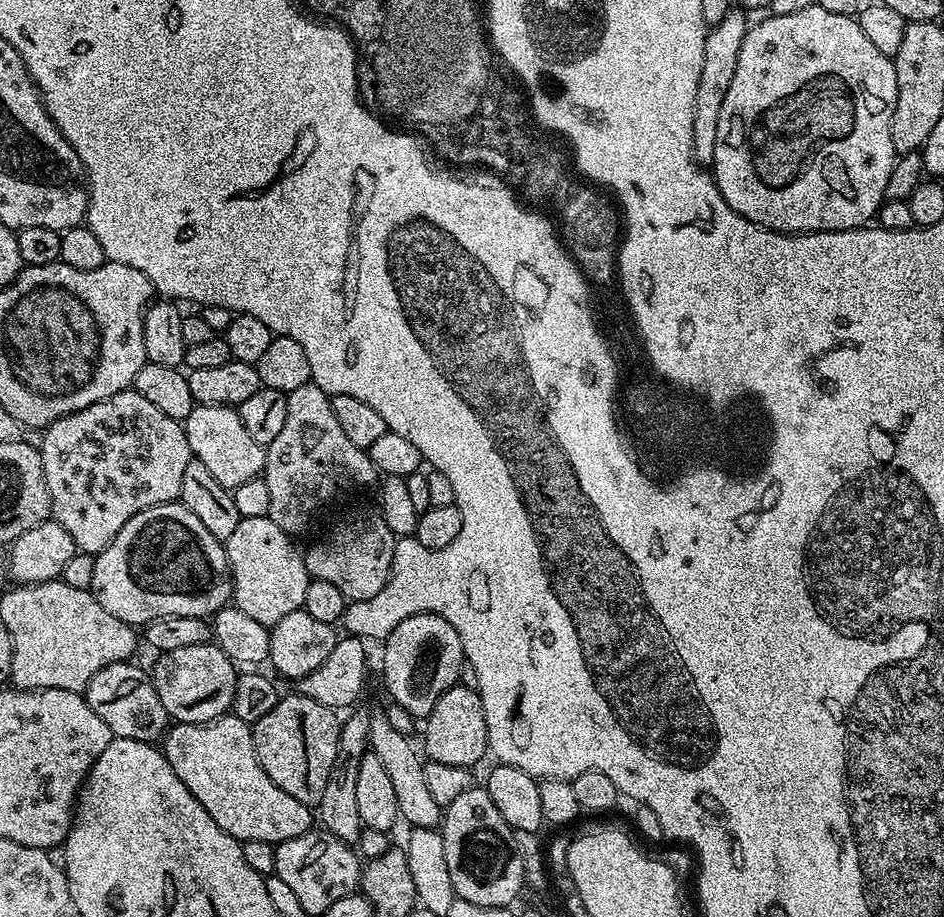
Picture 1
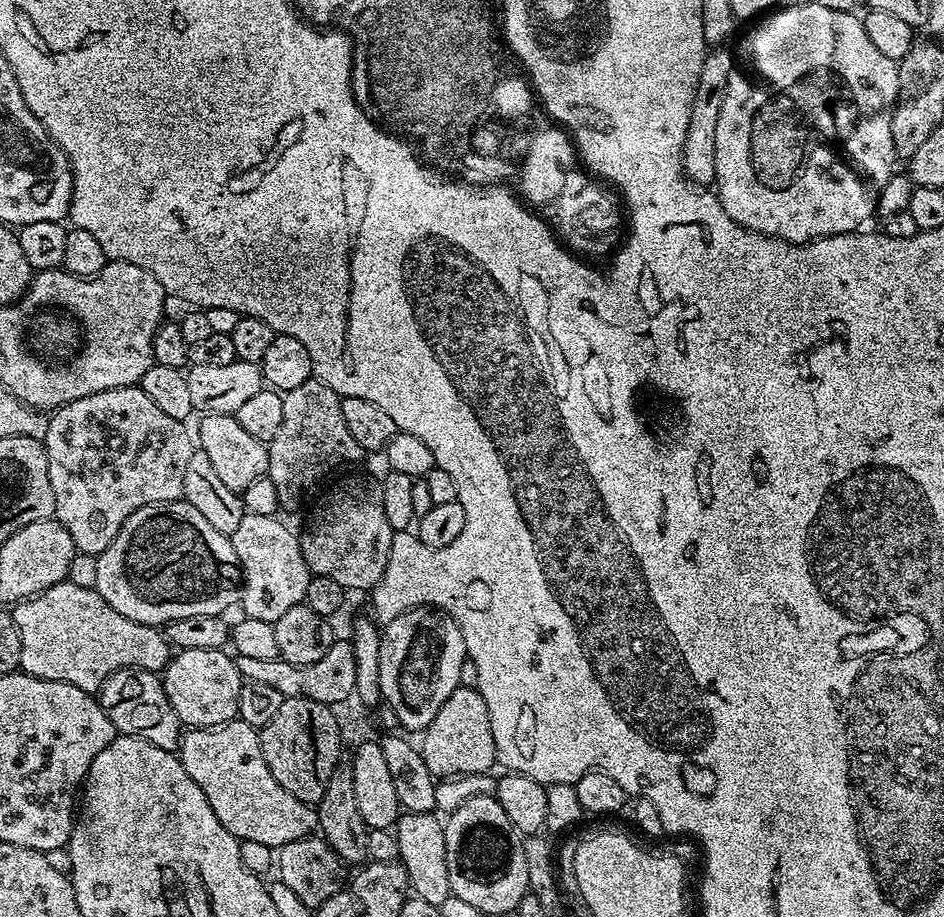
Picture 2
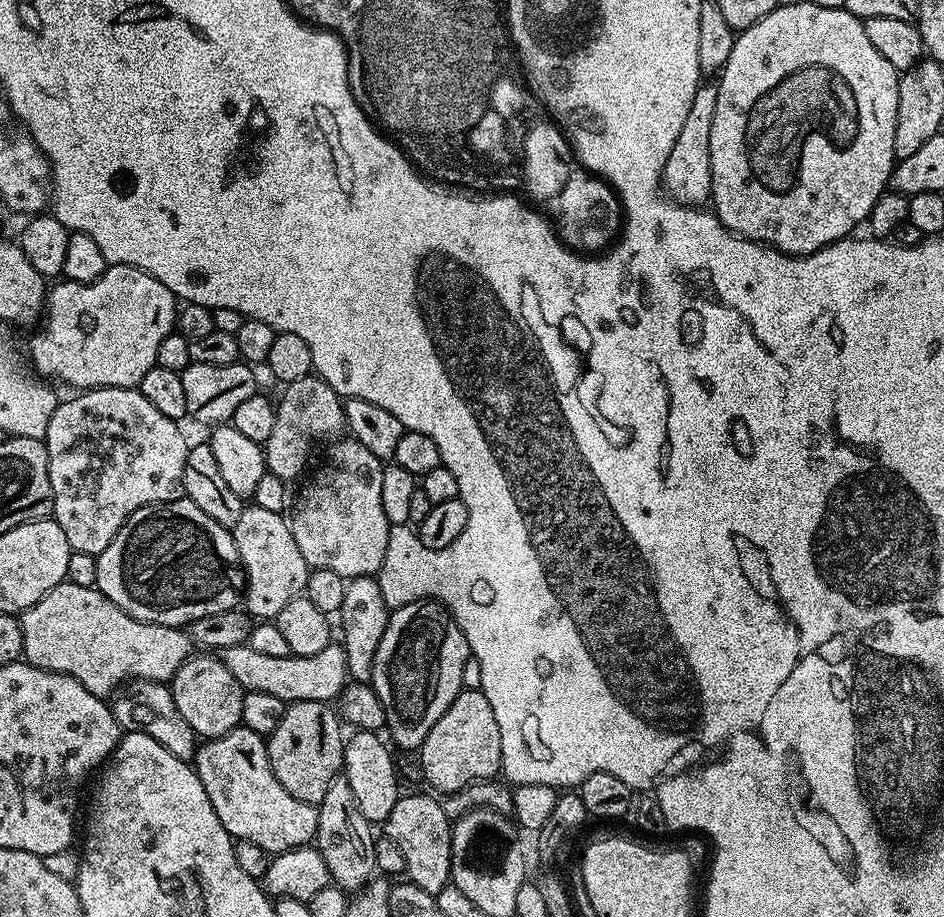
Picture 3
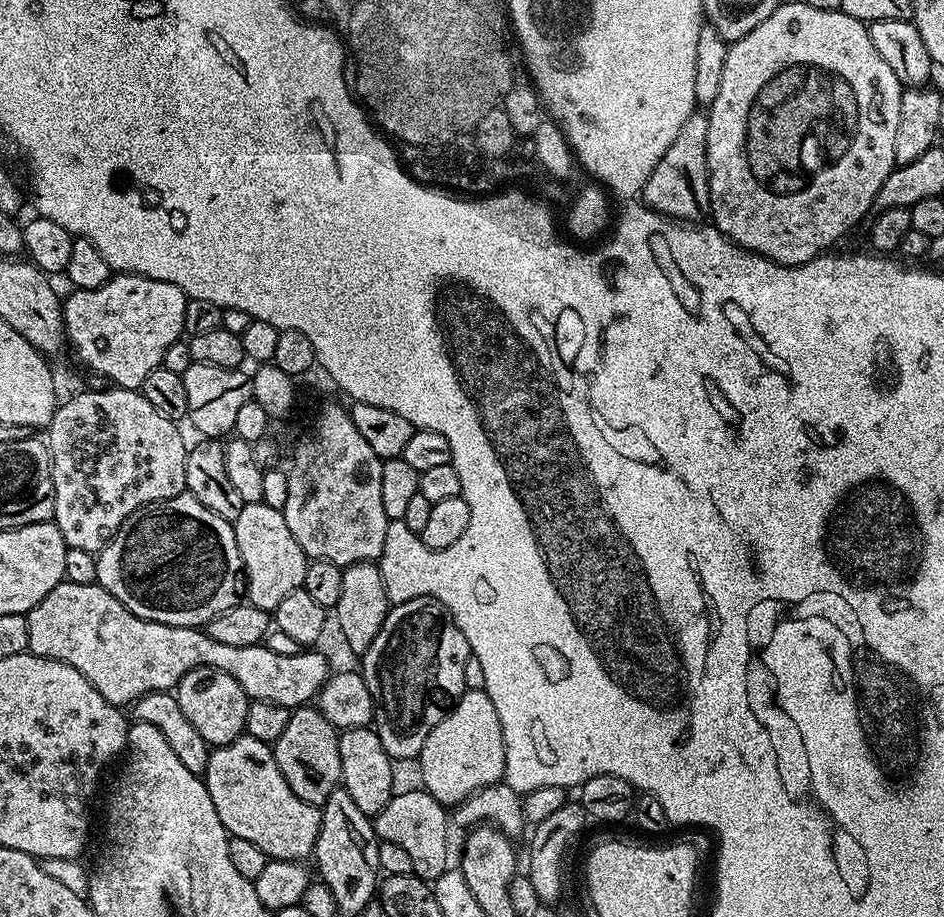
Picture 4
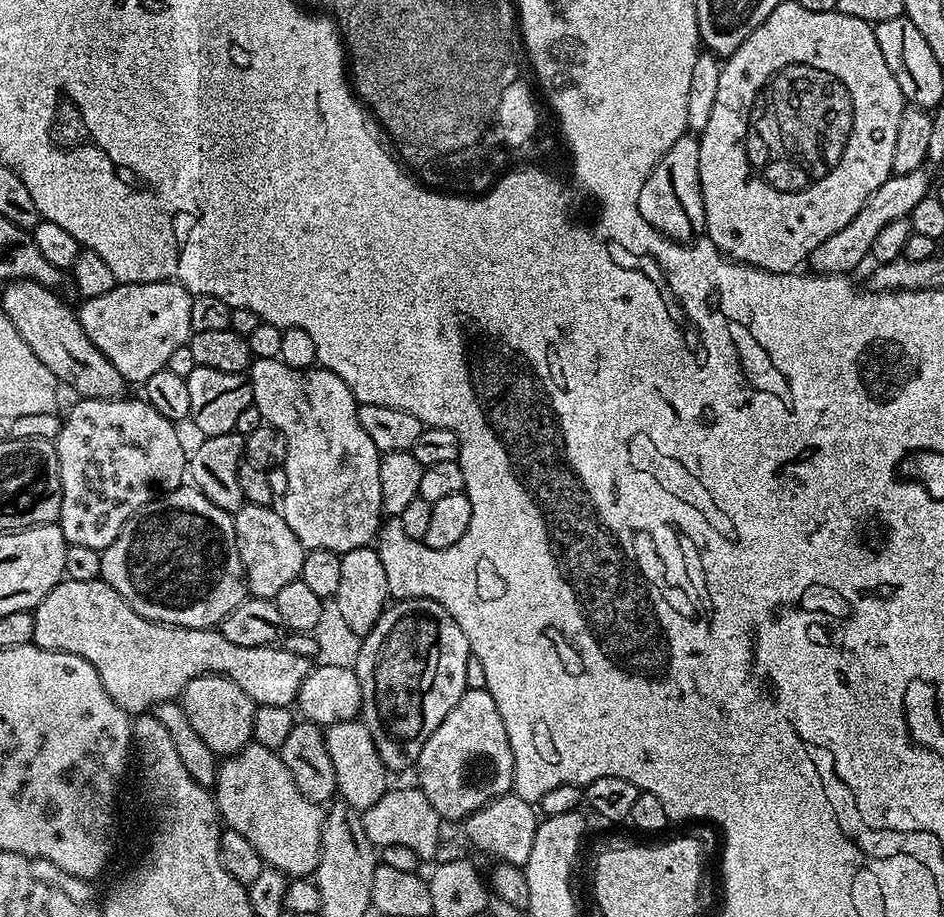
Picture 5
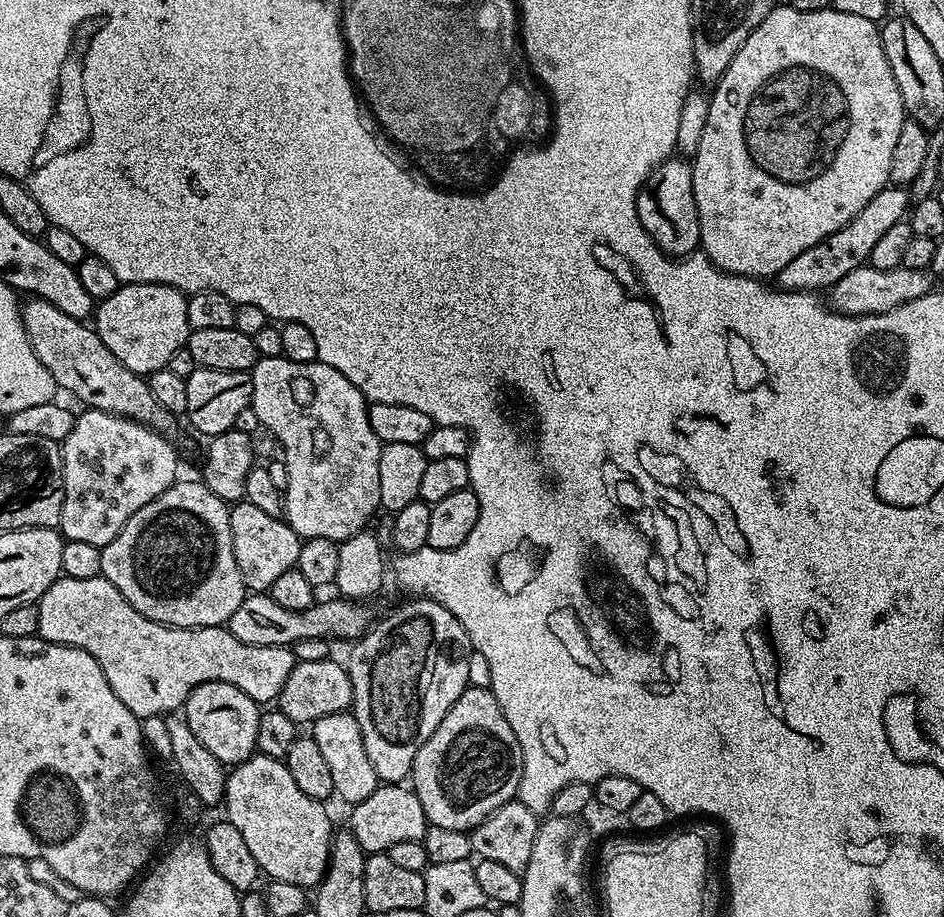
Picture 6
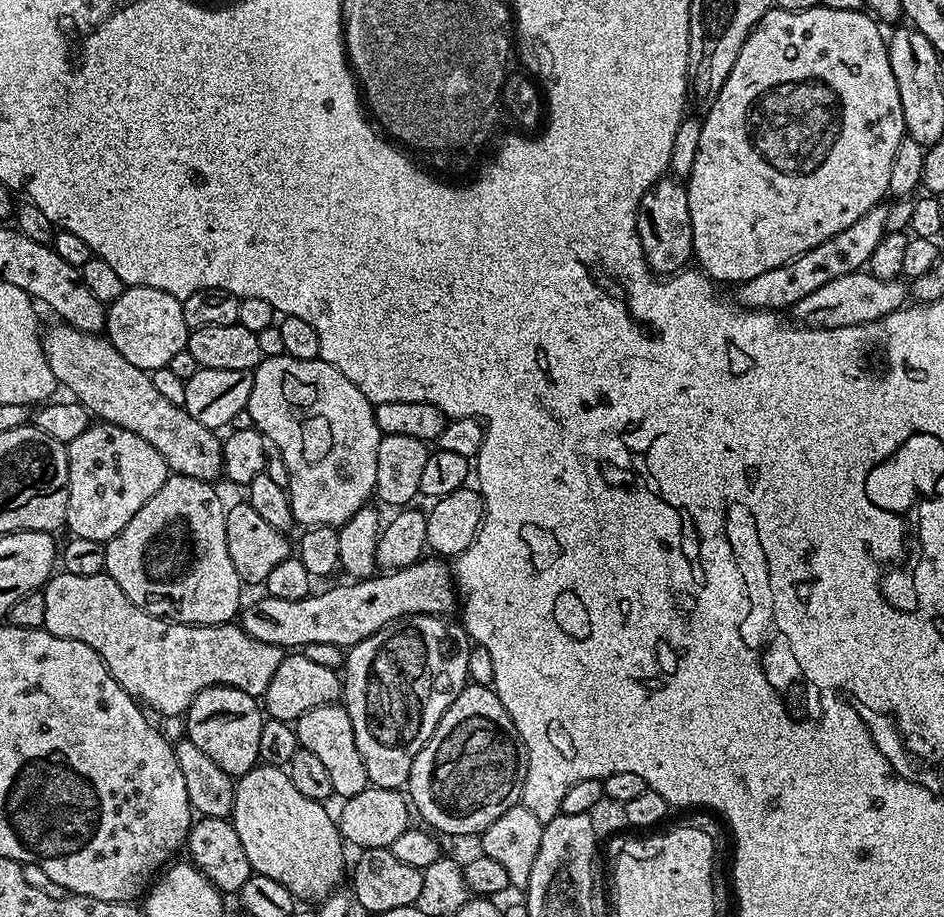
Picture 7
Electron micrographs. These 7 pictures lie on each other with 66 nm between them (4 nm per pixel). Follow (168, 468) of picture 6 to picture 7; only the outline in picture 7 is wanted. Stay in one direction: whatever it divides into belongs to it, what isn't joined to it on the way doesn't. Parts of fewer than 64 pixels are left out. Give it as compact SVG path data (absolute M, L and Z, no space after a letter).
M103 422L89 423L87 430L78 434L66 445L68 449L68 501L66 502L66 518L64 519L67 531L78 538L94 538L105 542L113 540L121 530L162 490L167 482L170 469L168 463L138 434L130 434L130 430L122 430L122 426L105 424Z

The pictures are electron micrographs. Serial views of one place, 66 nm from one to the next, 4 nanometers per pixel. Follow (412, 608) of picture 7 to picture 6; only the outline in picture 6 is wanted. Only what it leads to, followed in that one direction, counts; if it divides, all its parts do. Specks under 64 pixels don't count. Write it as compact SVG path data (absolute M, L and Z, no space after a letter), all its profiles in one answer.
M248 594L245 595L242 606L238 606L234 614L230 614L226 627L230 634L234 634L234 638L238 638L238 642L246 642L250 646L282 648L306 638L328 640L333 638L332 636L337 636L340 640L348 640L347 642L359 640L370 624L370 620L364 617L365 605L347 598L335 599L321 599L306 610L295 612L278 606L278 602L274 602L271 594Z

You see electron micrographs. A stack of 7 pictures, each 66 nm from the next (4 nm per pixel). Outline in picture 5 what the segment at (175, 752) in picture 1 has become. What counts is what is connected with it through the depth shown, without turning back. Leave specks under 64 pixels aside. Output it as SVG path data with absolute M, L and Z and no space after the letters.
M249 742L241 752L235 752L217 767L214 795L221 821L238 830L258 850L269 869L276 869L288 878L308 878L315 873L325 809L300 793L277 753Z

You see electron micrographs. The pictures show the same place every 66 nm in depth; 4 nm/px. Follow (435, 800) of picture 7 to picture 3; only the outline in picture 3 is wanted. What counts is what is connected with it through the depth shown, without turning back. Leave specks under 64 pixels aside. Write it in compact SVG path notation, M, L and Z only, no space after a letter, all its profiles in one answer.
M465 688L456 695L446 714L442 714L442 718L438 718L434 726L430 726L430 734L426 734L426 738L420 744L418 755L420 755L420 768L424 771L429 786L437 788L432 790L440 794L457 792L467 784L473 784L475 780L493 779L501 771L504 738L498 734L498 721L494 718L494 710L490 710L490 702L480 689Z

